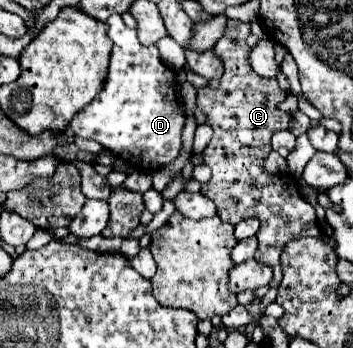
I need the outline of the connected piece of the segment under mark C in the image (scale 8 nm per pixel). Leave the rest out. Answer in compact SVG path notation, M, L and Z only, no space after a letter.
M229 19L223 37L213 47L213 51L223 59L225 71L217 87L203 87L197 95L197 109L207 115L205 123L213 129L213 137L203 151L203 163L211 167L211 179L203 183L201 193L217 205L217 215L225 223L237 225L247 217L257 217L261 221L255 259L273 267L273 279L269 285L279 287L279 255L285 243L297 237L323 237L323 233L315 209L303 199L295 177L267 175L261 171L265 153L271 153L271 135L287 129L291 115L279 109L279 103L285 101L287 95L277 81L257 75L249 65L249 45L245 43L249 31L249 23Z

